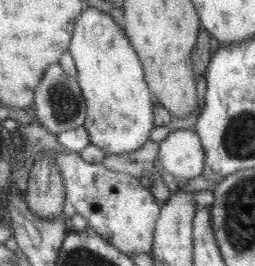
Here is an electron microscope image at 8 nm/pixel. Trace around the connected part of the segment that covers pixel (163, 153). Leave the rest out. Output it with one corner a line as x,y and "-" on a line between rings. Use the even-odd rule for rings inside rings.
171,129
158,143
157,159
178,182
198,177
204,165
204,152
194,129

